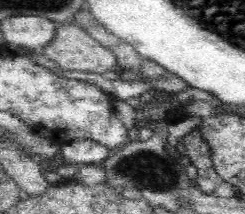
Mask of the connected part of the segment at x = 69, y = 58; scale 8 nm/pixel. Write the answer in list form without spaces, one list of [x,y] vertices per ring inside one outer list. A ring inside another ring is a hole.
[[[57,25],[57,36],[40,53],[65,70],[105,72],[116,67],[116,56],[79,25]]]

